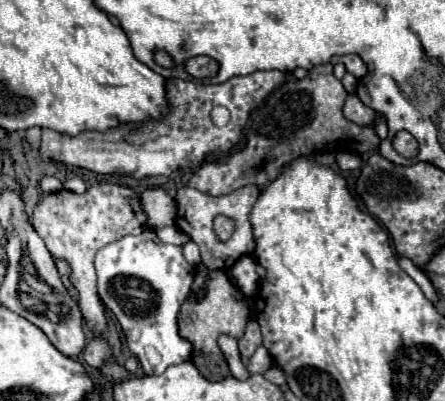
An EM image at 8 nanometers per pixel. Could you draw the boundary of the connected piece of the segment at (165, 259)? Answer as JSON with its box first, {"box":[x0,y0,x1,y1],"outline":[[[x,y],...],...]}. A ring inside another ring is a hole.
{"box":[95,230,195,374],"outline":[[[143,230],[137,236],[123,236],[121,240],[101,248],[95,256],[95,270],[99,278],[99,296],[119,320],[127,346],[133,354],[137,354],[145,374],[161,374],[167,366],[181,364],[191,358],[191,344],[177,332],[177,312],[191,290],[195,268],[185,262],[181,246],[163,244],[151,230]]]}

